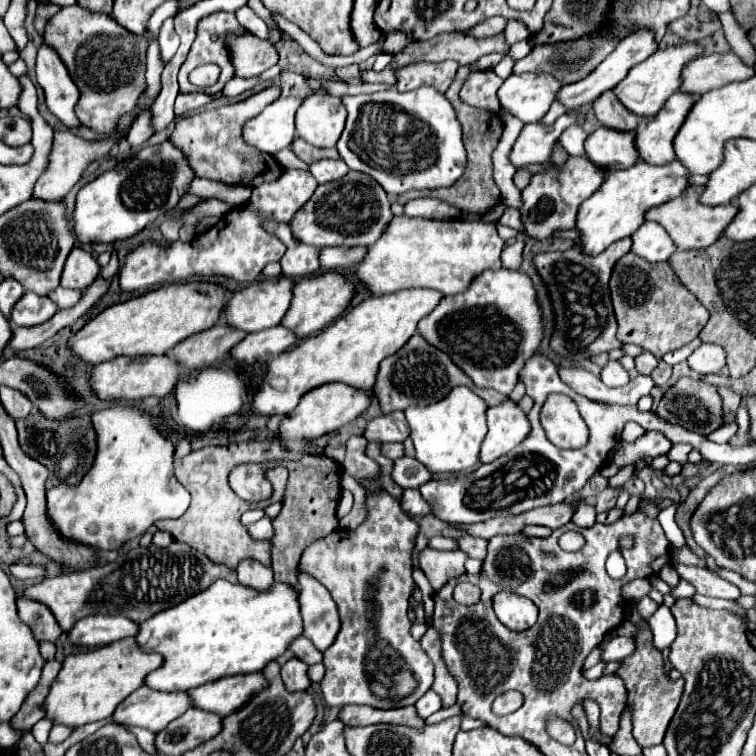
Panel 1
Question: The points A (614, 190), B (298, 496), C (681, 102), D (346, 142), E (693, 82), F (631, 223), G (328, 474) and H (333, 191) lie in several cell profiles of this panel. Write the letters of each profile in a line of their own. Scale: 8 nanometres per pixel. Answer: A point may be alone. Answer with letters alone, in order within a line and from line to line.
A F
B G
C
D
E
H

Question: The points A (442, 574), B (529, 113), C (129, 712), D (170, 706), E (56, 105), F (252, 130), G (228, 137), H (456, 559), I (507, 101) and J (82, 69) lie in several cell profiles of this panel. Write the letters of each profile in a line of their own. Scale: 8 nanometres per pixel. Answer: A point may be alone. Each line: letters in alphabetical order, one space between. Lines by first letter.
A H
B I
C D
E
F
G
J

